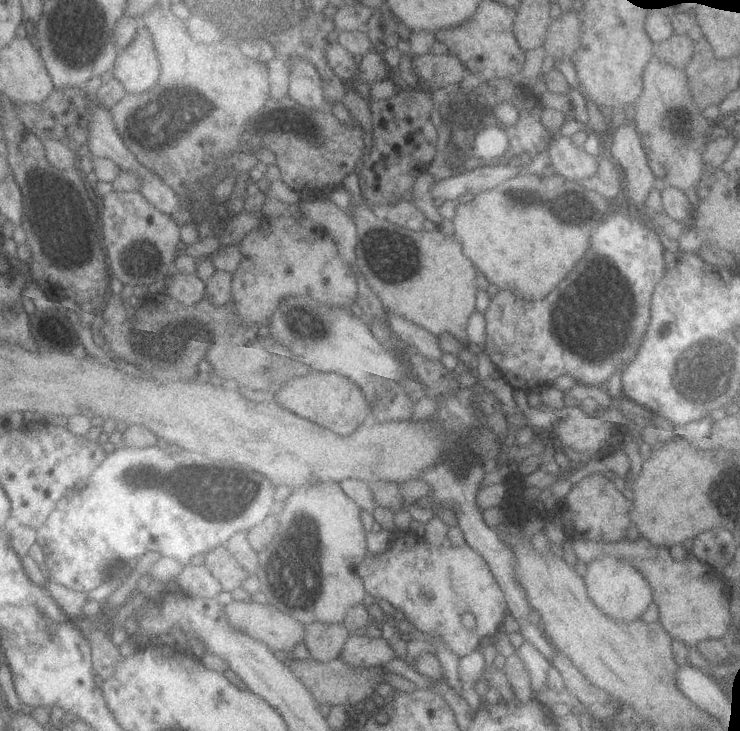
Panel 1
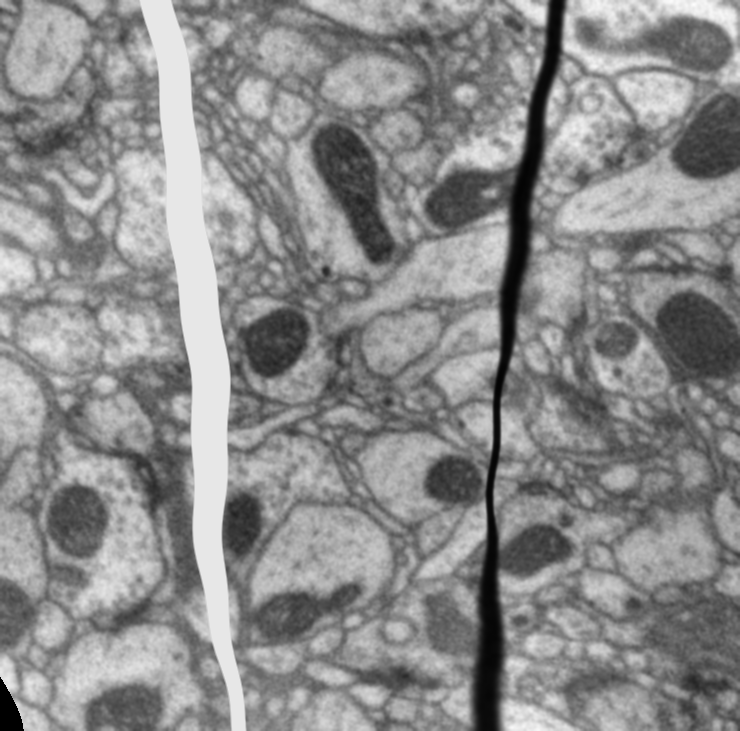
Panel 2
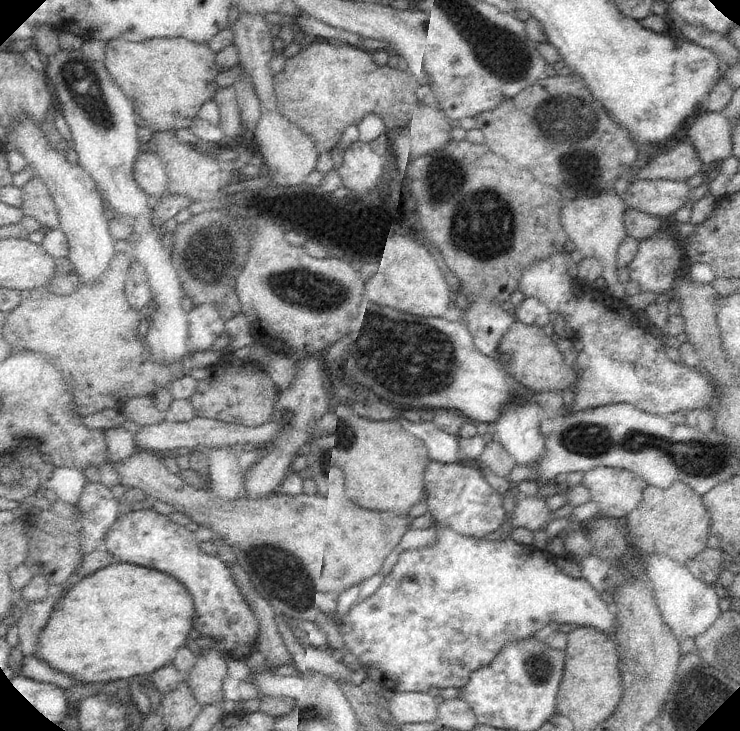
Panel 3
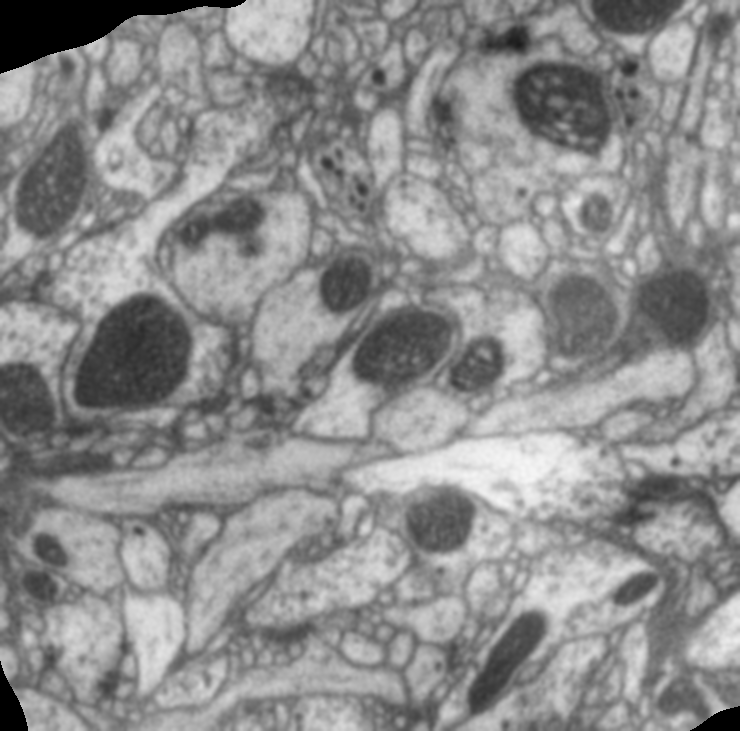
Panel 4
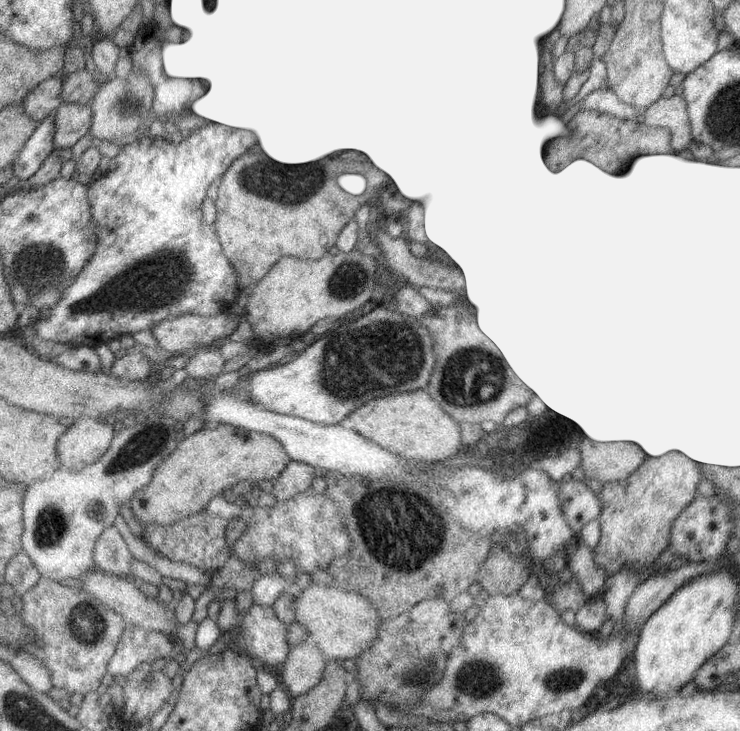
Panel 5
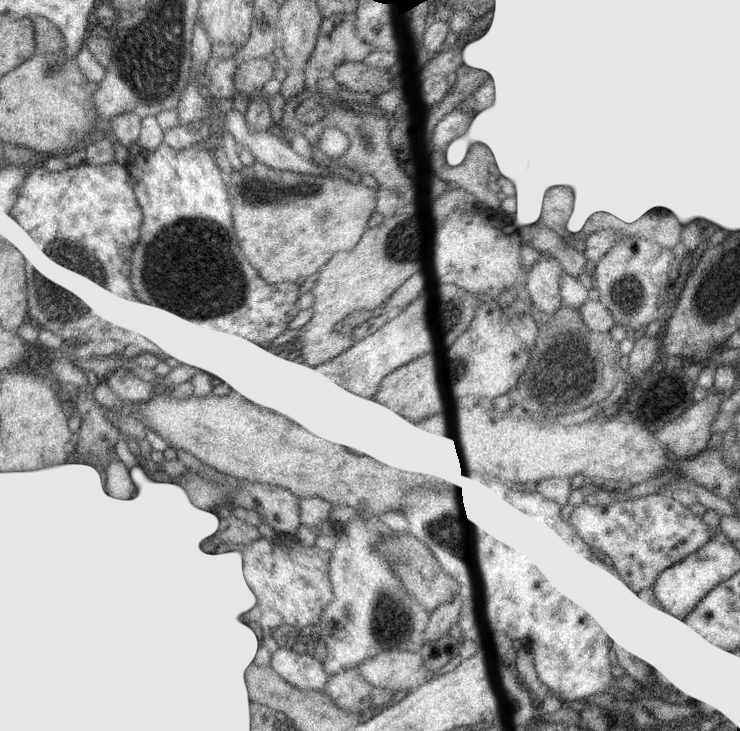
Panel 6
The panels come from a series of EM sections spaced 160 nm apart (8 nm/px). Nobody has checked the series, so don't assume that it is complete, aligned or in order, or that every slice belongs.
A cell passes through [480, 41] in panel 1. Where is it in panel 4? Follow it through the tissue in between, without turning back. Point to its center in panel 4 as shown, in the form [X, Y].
[216, 53]

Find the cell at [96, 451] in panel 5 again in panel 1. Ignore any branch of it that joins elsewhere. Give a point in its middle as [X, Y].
[618, 590]

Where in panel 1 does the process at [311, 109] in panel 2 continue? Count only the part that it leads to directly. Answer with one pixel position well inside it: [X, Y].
[326, 642]

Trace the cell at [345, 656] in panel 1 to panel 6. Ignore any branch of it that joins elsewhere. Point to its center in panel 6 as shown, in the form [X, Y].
[303, 673]

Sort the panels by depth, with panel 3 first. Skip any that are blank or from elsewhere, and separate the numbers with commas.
3, 5, 4, 6, 1, 2

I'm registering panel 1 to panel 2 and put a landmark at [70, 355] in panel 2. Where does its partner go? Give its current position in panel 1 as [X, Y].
[599, 503]

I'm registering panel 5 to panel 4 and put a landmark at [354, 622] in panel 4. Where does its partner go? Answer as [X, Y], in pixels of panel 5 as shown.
[283, 603]

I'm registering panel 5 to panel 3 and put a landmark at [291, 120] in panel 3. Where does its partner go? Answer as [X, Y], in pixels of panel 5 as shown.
[639, 477]

